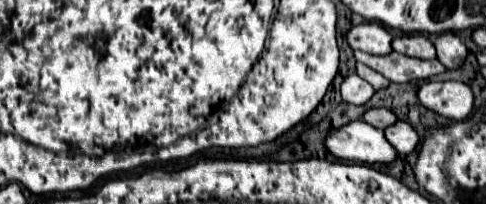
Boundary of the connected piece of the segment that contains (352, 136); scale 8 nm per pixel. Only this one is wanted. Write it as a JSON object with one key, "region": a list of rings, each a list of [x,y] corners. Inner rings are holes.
{"region":[[[362,119],[352,121],[338,131],[330,131],[326,137],[326,147],[338,159],[360,161],[366,165],[392,163],[398,157],[396,149],[384,137],[384,131]]]}

